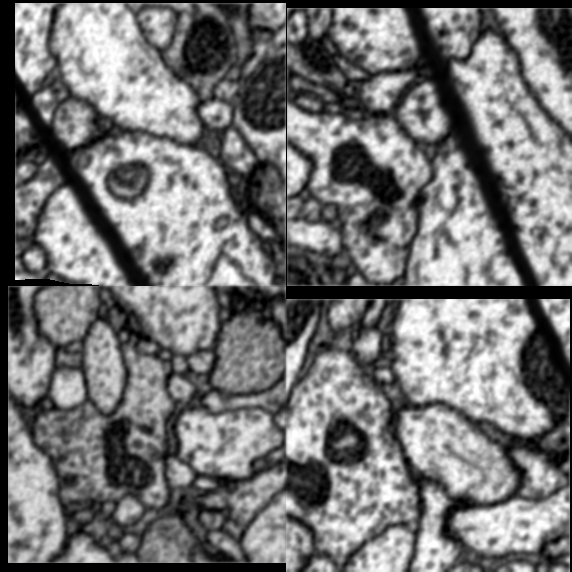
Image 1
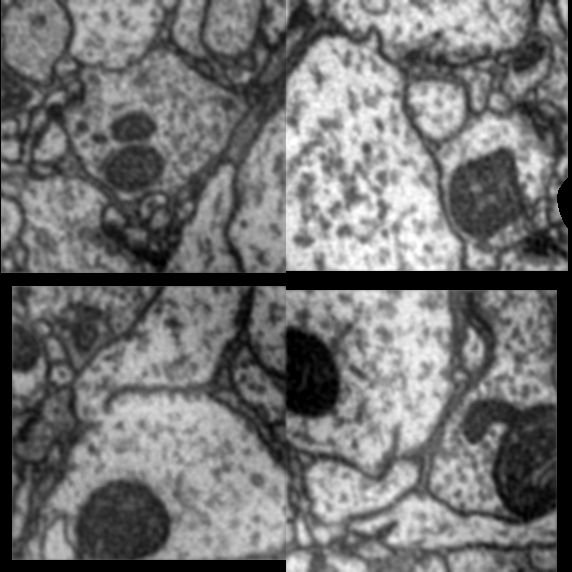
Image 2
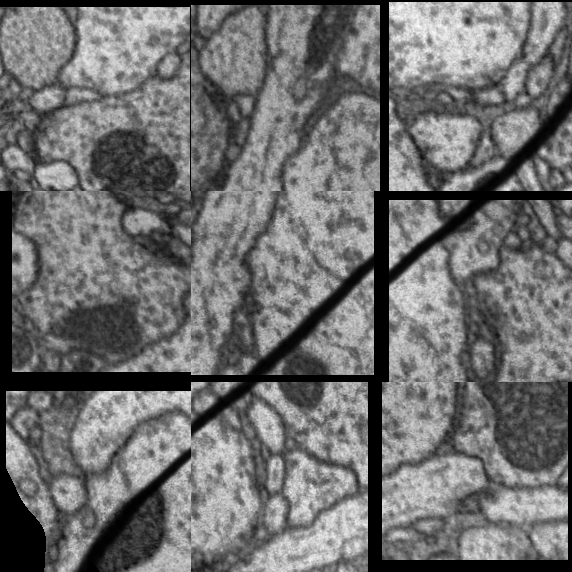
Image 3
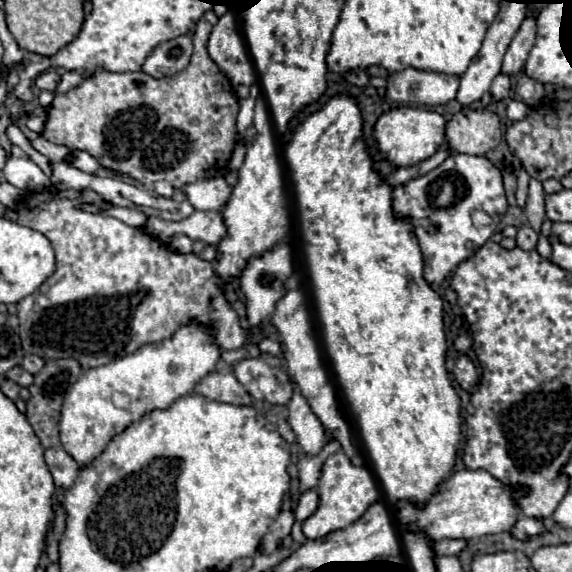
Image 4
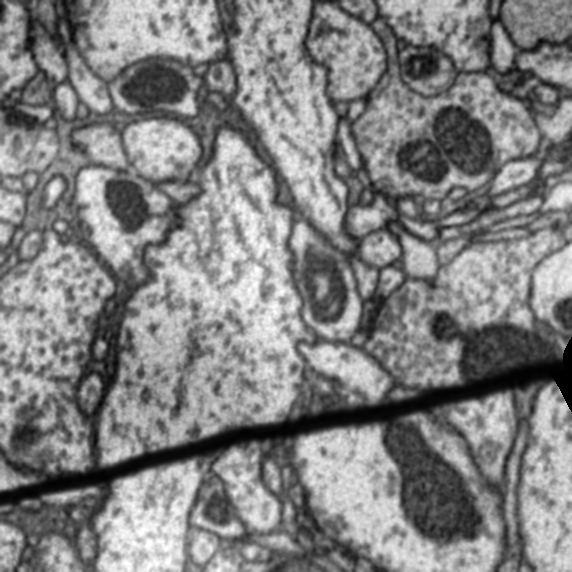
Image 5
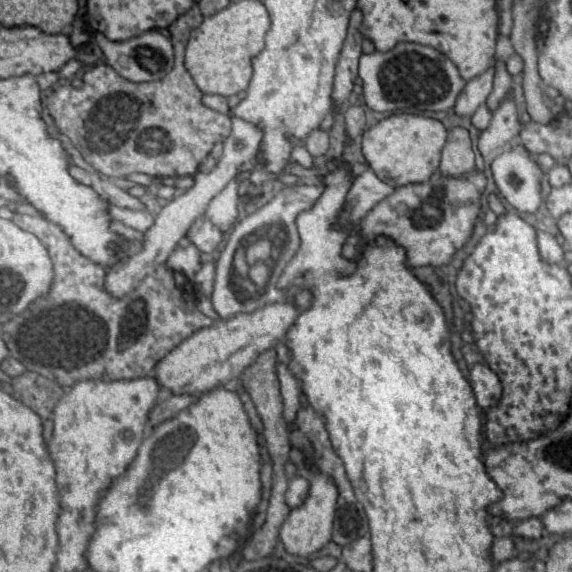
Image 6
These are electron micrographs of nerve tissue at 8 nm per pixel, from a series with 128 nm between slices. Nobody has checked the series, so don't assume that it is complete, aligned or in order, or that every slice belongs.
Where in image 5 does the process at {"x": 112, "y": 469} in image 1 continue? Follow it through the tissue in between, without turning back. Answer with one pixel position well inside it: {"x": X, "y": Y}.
{"x": 410, "y": 146}

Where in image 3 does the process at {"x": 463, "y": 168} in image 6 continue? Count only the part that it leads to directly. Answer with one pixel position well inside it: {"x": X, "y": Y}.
{"x": 513, "y": 131}

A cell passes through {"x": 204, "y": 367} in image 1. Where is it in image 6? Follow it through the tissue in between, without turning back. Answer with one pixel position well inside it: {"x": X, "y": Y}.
{"x": 18, "y": 142}

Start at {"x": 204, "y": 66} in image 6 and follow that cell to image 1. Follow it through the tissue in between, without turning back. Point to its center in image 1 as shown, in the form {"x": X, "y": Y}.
{"x": 65, "y": 309}

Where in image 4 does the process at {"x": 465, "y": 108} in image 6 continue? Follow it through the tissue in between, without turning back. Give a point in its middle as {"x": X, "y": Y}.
{"x": 475, "y": 83}

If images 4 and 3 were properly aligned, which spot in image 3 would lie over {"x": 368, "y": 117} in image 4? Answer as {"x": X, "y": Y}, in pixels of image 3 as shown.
{"x": 395, "y": 124}

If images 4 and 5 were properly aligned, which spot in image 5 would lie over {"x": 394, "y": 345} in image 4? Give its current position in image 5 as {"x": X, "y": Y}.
{"x": 160, "y": 350}

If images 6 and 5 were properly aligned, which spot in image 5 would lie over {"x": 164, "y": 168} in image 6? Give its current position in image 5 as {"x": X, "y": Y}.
{"x": 410, "y": 180}

